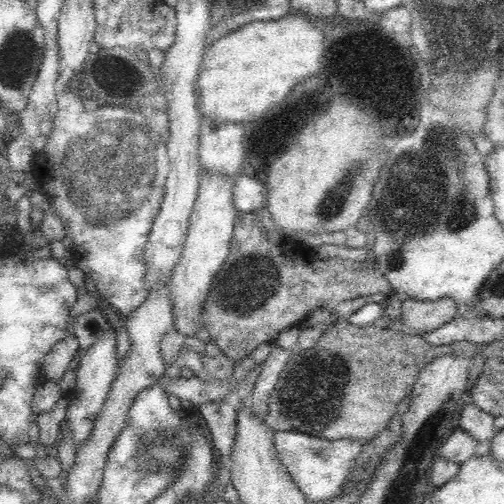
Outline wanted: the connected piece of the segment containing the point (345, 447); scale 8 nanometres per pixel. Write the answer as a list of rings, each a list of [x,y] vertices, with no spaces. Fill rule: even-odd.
[[[276,431],[274,445],[278,460],[302,494],[312,503],[325,503],[342,492],[354,458],[362,452],[362,444],[358,440],[325,440],[293,431]]]

